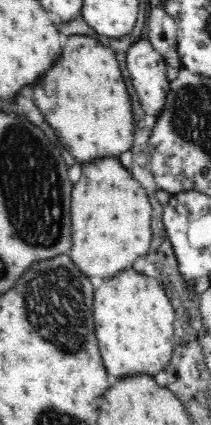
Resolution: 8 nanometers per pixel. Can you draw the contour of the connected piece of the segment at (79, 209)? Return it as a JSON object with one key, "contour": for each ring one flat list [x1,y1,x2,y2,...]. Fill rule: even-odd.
{"contour":[[121,160,99,161,91,165,91,169,85,169,85,177,89,183,77,183,73,187,73,241,75,245,69,251,69,257,77,265,77,269,91,279,101,279,105,282,118,277,125,269,129,269,139,257,145,257,150,253,150,246,153,241,151,228,151,204,148,196,139,185,138,181,131,177,131,174,123,167]]}

